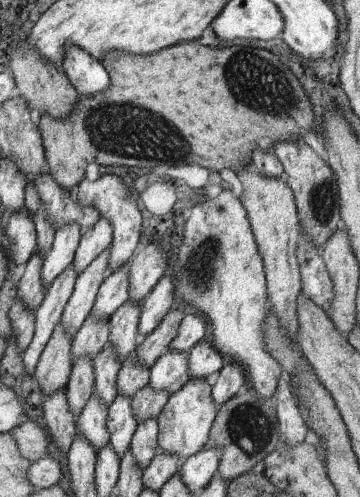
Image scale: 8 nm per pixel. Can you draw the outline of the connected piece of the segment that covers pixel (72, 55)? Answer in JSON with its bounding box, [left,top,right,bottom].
[62,46,111,98]

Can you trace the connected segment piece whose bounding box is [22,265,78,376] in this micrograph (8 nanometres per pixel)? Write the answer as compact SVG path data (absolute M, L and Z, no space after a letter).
M68 266L58 278L54 278L42 304L35 312L34 336L22 355L22 364L30 376L35 374L35 366L52 336L54 327L61 322L64 307L72 294L77 276L74 266Z

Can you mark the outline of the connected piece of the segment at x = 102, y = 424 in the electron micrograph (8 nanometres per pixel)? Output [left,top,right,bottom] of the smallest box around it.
[76,394,110,452]

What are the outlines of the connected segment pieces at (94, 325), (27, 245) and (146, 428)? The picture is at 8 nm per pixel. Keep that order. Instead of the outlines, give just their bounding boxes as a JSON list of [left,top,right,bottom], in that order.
[[72,314,110,359],[6,205,37,264],[131,418,158,470]]

